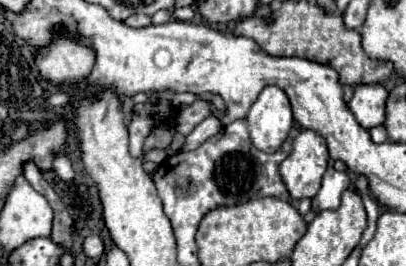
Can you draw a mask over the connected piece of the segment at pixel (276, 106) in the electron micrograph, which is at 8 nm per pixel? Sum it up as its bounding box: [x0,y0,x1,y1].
[247,86,293,152]

